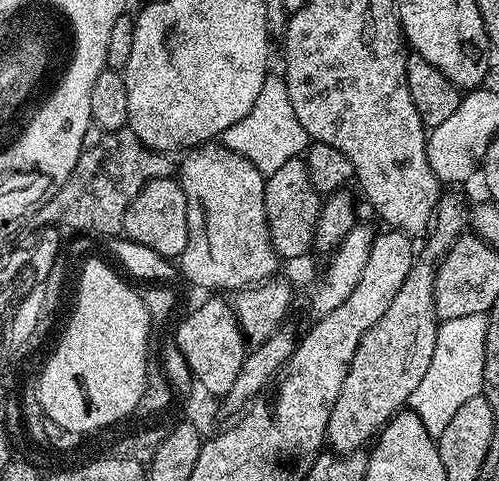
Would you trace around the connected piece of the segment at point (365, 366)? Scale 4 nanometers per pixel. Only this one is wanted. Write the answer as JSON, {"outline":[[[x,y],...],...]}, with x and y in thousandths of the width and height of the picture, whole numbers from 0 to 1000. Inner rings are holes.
{"outline":[[[916,395],[894,397],[876,422],[876,441],[850,493],[852,509],[846,516],[842,509],[816,586],[808,586],[800,611],[792,611],[784,636],[776,636],[776,653],[727,694],[727,711],[719,711],[719,728],[711,728],[711,744],[703,744],[695,786],[687,786],[687,811],[679,811],[679,827],[671,827],[671,844],[663,844],[663,869],[655,869],[651,911],[669,942],[725,938],[733,929],[729,923],[737,925],[784,867],[818,842],[824,819],[832,819],[832,802],[840,802],[848,778],[856,778],[864,736],[872,736],[880,672],[868,640],[876,551],[934,474],[936,422]]]}

